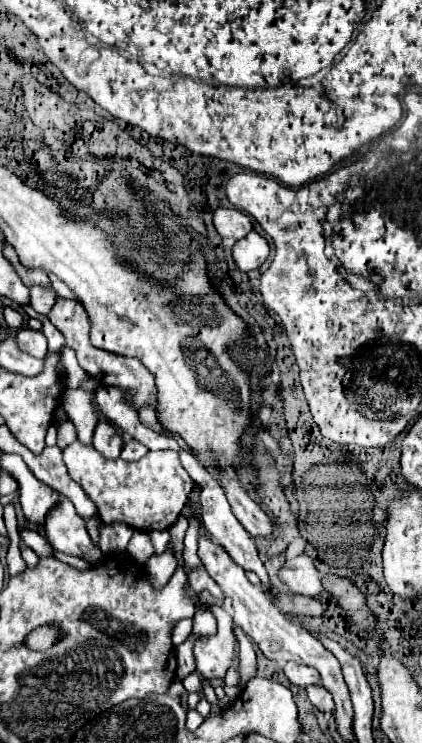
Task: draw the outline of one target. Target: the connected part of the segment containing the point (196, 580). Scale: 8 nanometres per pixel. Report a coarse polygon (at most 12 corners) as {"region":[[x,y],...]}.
{"region":[[203,567],[189,575],[195,591],[209,591],[215,599],[225,601],[219,587],[209,579]]}

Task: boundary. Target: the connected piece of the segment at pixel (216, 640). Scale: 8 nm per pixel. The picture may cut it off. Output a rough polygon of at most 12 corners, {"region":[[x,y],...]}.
{"region":[[217,605],[217,635],[195,643],[197,673],[223,679],[237,659],[233,617]]}

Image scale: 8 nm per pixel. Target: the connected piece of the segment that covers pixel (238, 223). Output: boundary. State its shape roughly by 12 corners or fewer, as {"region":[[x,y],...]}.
{"region":[[217,209],[213,223],[221,237],[241,239],[253,229],[239,209]]}

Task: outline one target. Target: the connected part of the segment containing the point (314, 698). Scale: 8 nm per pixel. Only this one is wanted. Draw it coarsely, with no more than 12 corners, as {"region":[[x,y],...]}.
{"region":[[321,685],[307,687],[309,701],[319,711],[333,713],[335,703]]}

